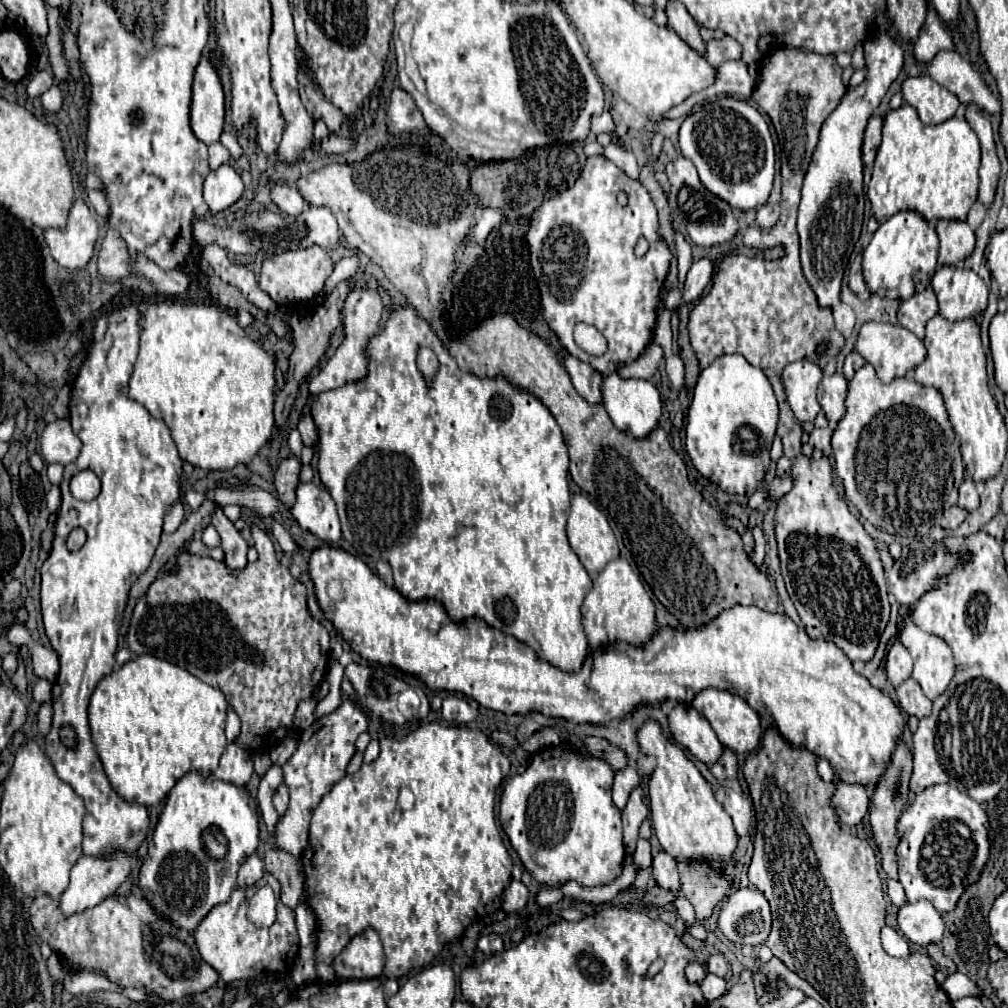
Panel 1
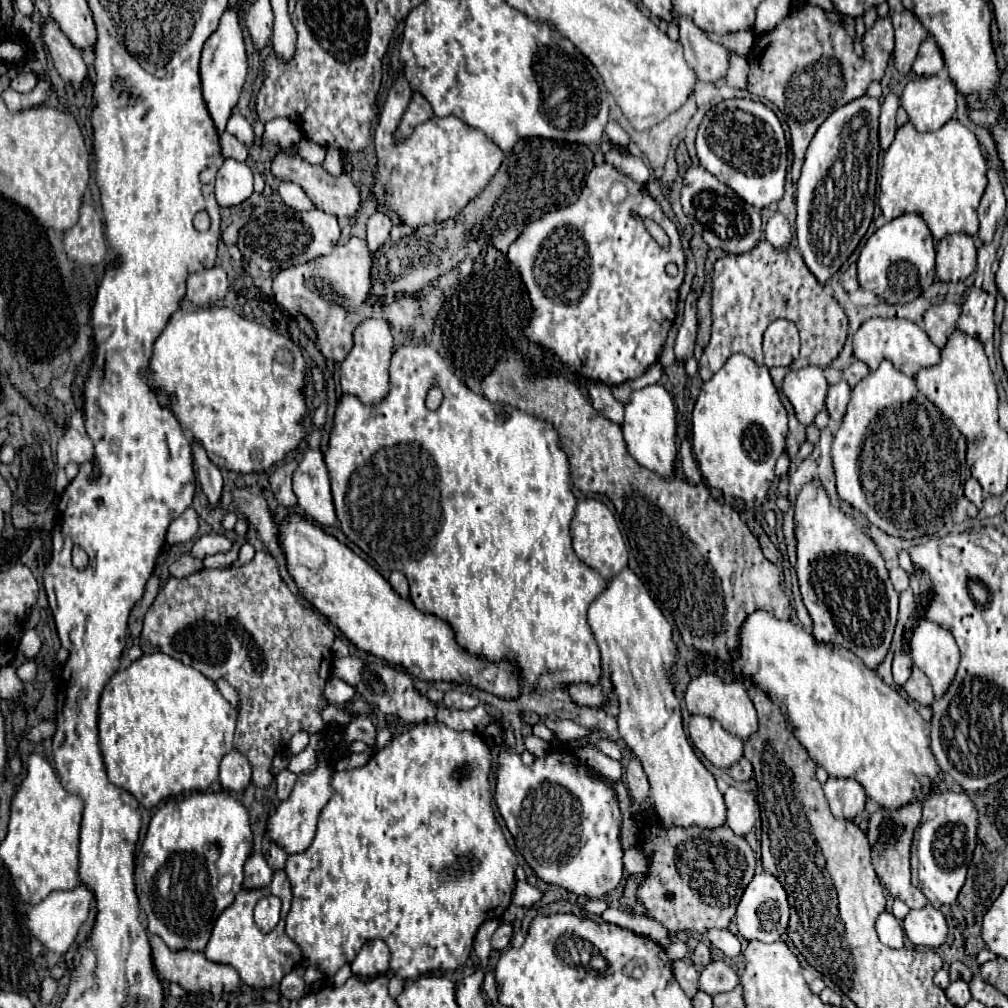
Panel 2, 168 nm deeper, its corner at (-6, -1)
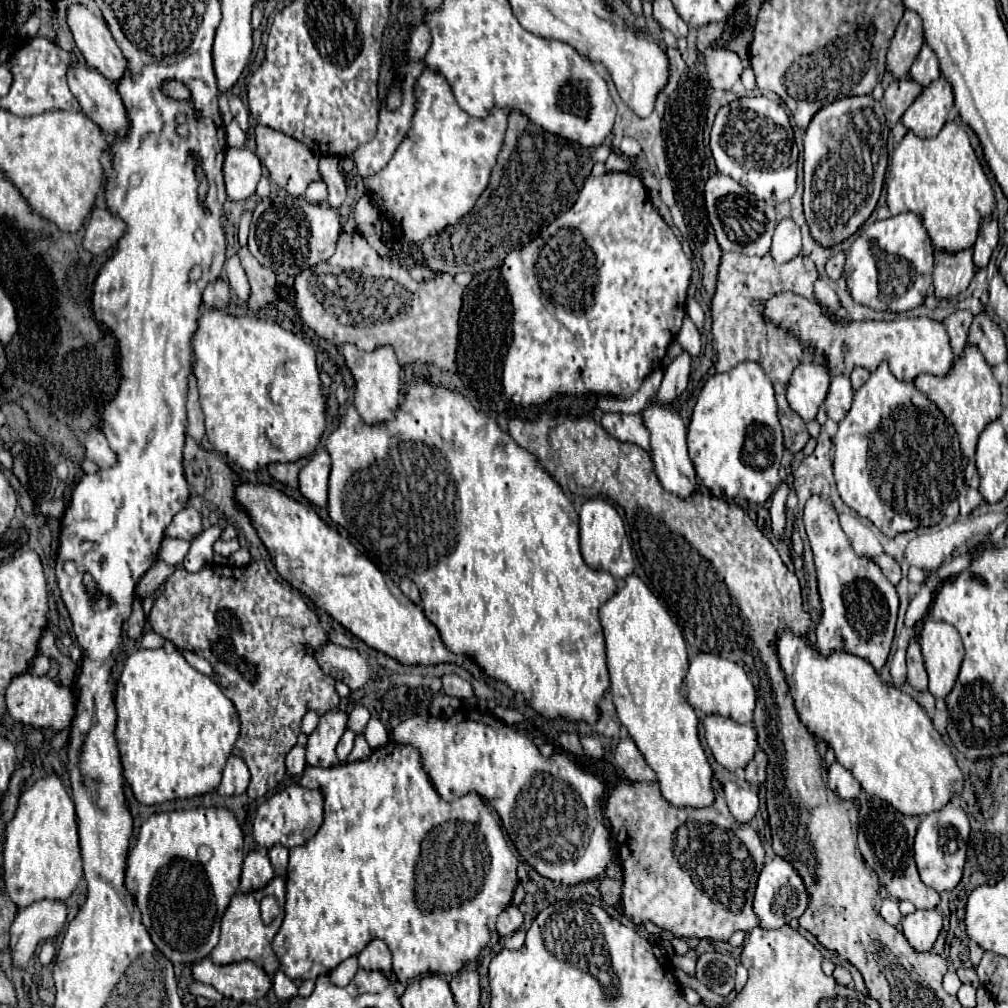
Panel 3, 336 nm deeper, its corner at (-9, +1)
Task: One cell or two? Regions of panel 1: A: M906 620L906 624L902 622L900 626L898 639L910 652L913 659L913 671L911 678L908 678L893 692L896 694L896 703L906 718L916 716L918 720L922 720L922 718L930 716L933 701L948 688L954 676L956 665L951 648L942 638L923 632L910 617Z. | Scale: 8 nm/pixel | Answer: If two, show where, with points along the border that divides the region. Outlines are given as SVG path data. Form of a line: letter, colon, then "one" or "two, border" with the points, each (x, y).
A: two, border (911, 676), (919, 685), (921, 691), (932, 701)

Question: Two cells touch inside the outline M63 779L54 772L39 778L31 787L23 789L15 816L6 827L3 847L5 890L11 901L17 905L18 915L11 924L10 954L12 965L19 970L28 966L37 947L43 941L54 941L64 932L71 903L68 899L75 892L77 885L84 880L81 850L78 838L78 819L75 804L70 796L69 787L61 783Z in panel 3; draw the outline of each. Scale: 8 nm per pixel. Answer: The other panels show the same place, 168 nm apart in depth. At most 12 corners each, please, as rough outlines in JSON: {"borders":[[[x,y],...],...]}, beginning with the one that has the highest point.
{"borders":[[[54,772],[23,789],[3,847],[18,909],[84,880],[78,819]],[[42,899],[18,911],[10,930],[15,968],[64,932],[68,900]]]}

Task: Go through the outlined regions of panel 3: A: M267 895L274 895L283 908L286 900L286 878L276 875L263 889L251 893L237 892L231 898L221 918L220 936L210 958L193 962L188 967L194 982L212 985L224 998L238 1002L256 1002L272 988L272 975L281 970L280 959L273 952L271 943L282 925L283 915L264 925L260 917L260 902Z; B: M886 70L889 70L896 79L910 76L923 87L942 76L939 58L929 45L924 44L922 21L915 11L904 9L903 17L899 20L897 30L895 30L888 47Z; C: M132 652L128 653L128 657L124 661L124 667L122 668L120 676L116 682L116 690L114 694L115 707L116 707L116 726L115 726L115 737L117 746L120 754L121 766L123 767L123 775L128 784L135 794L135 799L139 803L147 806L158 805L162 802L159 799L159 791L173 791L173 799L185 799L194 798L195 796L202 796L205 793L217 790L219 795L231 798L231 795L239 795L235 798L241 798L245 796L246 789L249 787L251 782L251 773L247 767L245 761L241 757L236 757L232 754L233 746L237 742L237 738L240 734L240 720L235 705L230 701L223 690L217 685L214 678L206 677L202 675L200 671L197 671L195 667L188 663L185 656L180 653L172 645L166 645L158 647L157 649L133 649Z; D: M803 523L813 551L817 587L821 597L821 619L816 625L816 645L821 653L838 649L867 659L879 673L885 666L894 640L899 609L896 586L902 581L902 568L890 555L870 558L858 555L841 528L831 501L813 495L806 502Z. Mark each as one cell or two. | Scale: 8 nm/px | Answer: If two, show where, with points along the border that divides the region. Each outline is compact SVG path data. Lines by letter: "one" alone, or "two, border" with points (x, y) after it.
A: two, border (209, 958), (216, 964), (238, 962), (243, 959), (252, 960), (271, 976)
B: two, border (923, 43), (918, 50), (917, 56), (910, 64), (910, 75)
C: two, border (232, 754), (223, 765), (217, 789)
D: two, border (873, 558), (882, 574), (895, 586)

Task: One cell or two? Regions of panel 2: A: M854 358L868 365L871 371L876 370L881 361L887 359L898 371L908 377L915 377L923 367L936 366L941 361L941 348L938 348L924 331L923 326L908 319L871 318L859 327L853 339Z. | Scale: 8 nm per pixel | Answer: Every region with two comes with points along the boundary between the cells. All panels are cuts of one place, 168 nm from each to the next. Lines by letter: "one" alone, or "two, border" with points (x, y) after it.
A: one

